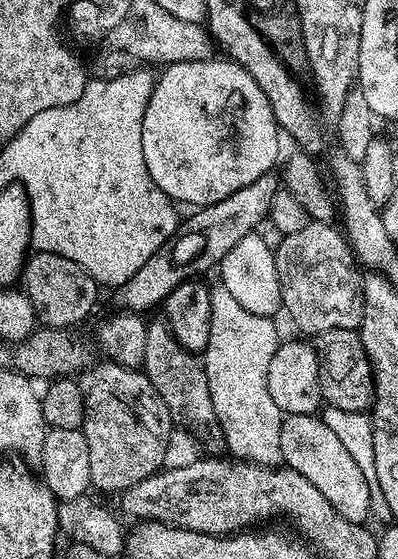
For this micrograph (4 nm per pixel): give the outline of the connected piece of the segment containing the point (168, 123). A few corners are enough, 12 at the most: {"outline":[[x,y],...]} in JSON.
{"outline":[[168,64],[143,159],[178,204],[274,170],[279,128],[255,77]]}

